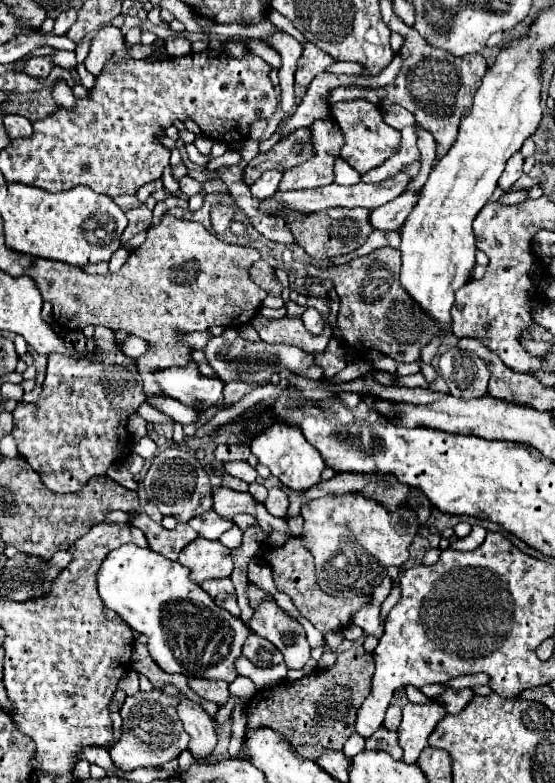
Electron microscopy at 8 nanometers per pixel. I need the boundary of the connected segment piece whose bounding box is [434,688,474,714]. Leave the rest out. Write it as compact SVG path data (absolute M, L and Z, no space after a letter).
M464 688L464 690L446 690L444 694L440 694L434 700L444 704L448 714L456 714L468 704L468 700L472 700L472 696L474 696L474 692L470 688Z

